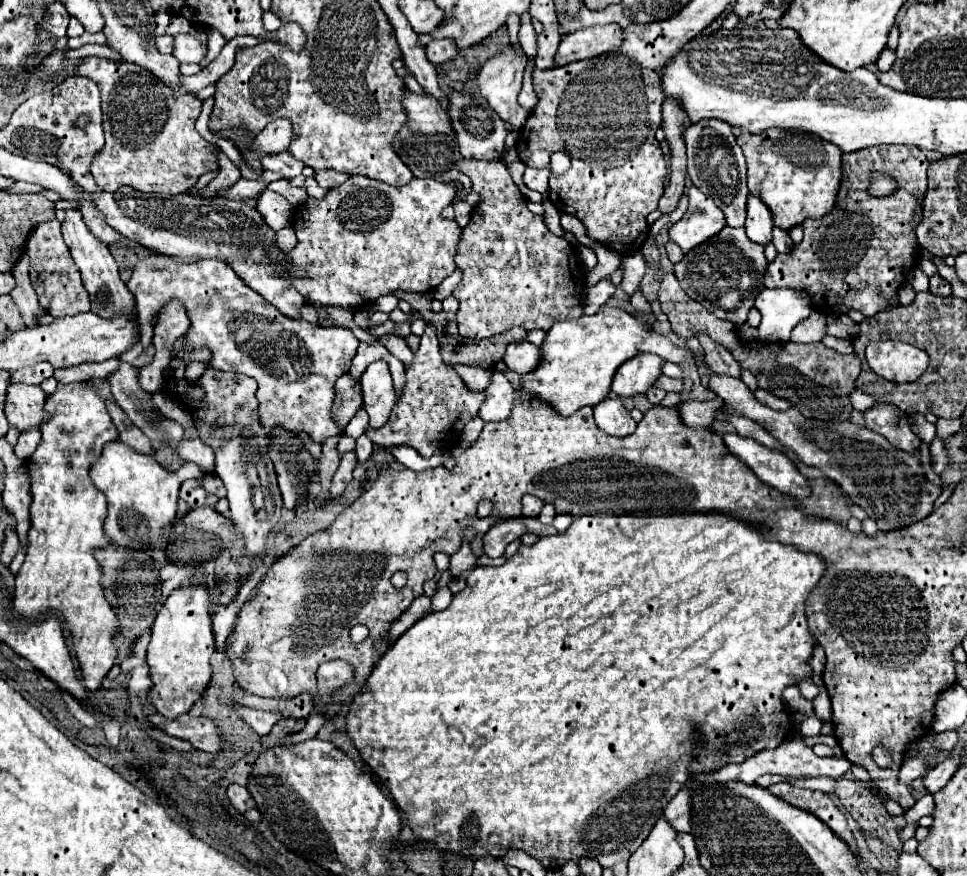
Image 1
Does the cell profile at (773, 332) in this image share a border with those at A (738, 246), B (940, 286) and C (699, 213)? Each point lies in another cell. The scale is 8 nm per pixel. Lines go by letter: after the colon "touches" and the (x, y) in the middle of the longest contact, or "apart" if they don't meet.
A: touches (756, 296)
B: apart
C: apart

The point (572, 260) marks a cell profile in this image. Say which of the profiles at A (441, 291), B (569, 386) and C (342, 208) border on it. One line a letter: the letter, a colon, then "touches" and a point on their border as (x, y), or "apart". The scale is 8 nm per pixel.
A: touches (459, 281)
B: touches (563, 321)
C: touches (458, 249)

